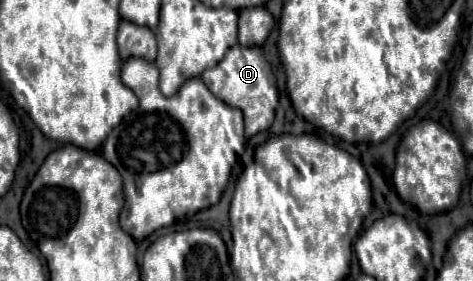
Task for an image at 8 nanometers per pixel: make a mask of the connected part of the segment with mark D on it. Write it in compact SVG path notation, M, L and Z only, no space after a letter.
M232 46L220 64L202 72L202 80L208 86L208 90L216 94L216 98L220 98L232 108L242 110L246 124L246 138L252 138L254 134L270 128L278 106L278 90L275 77L261 47Z

